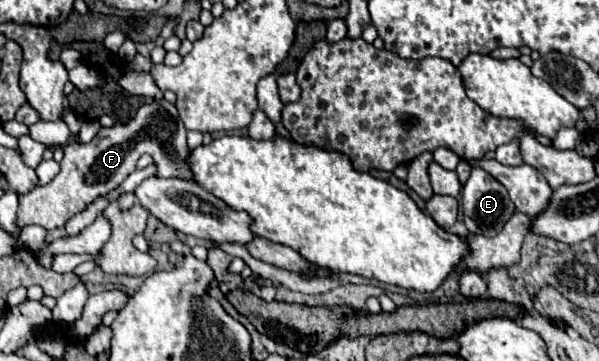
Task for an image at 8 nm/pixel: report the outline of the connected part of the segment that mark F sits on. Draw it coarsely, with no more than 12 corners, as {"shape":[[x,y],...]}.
{"shape":[[167,99],[127,125],[71,139],[59,175],[19,195],[17,225],[45,229],[135,171],[193,181],[187,129]]}

